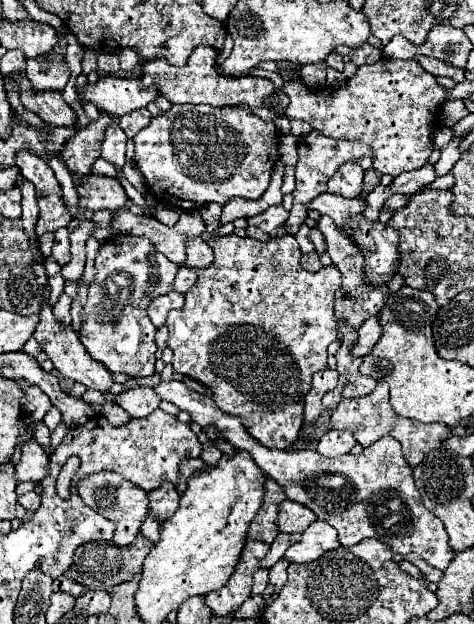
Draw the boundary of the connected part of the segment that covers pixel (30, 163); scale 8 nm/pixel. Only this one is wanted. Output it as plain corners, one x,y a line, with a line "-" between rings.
20,151
20,155
16,155
16,165
20,167
24,179
34,183
36,187
40,207
36,235
66,227
72,221
72,213
64,203
60,183
56,181
52,169
30,151

